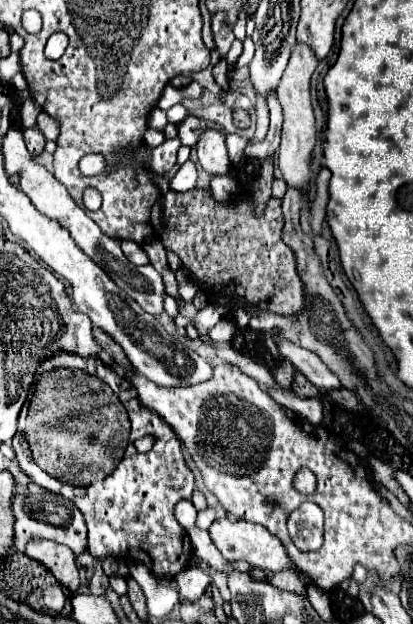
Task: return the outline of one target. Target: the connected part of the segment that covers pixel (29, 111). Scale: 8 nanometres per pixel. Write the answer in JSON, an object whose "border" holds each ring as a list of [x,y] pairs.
{"border":[[[33,100],[23,102],[23,106],[21,106],[21,128],[33,128],[39,112],[41,112],[41,108],[37,108],[37,104]]]}

